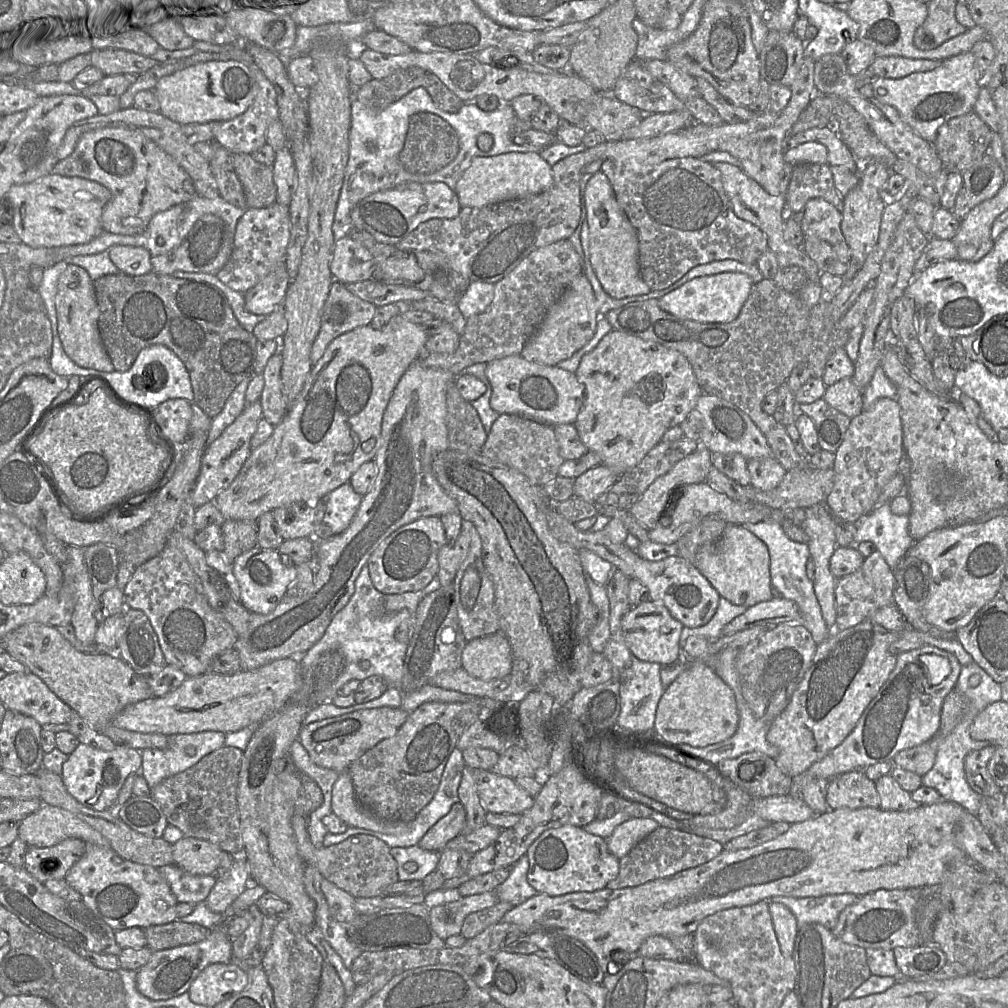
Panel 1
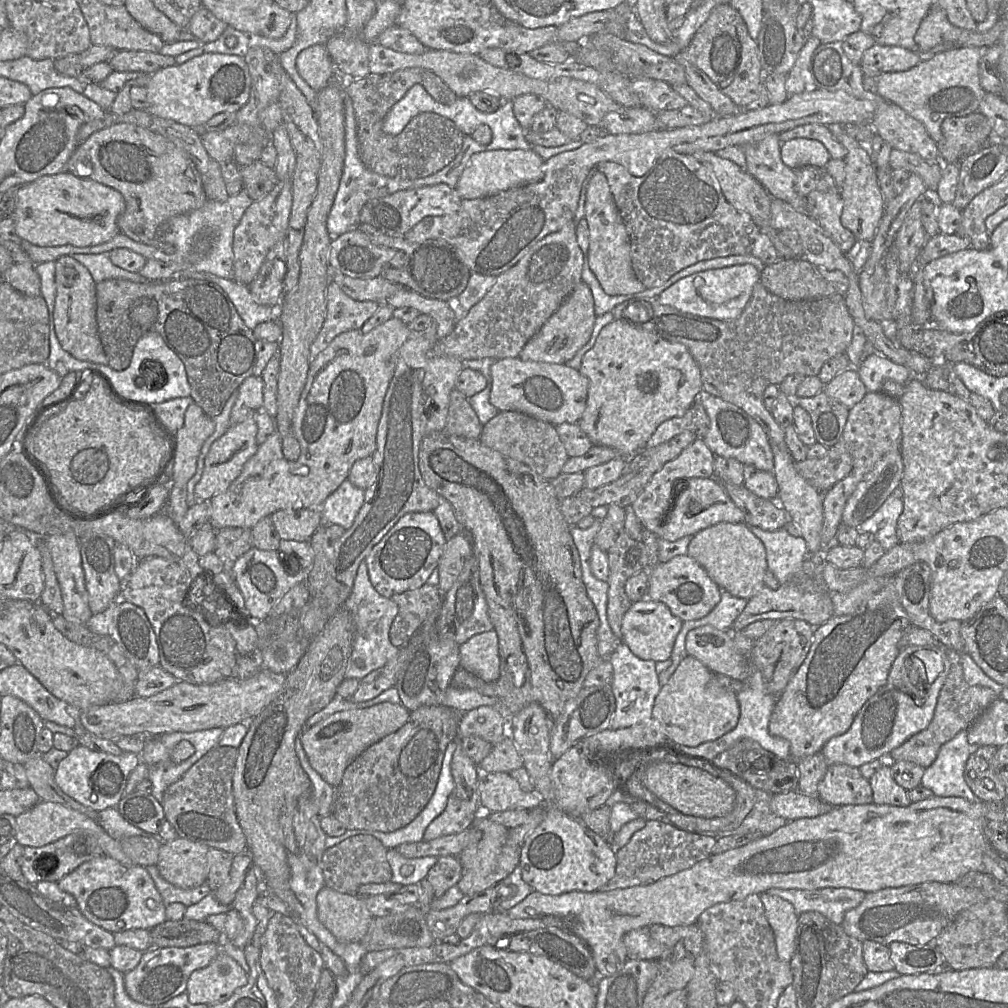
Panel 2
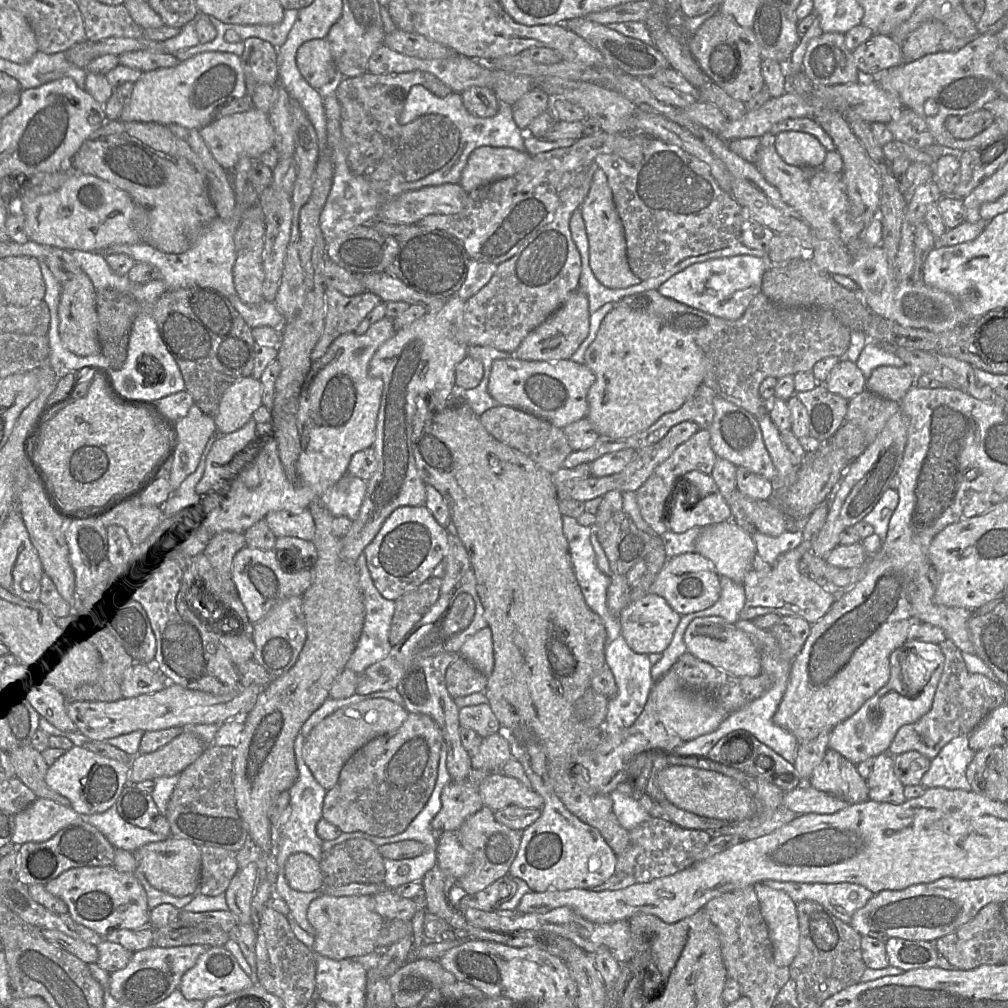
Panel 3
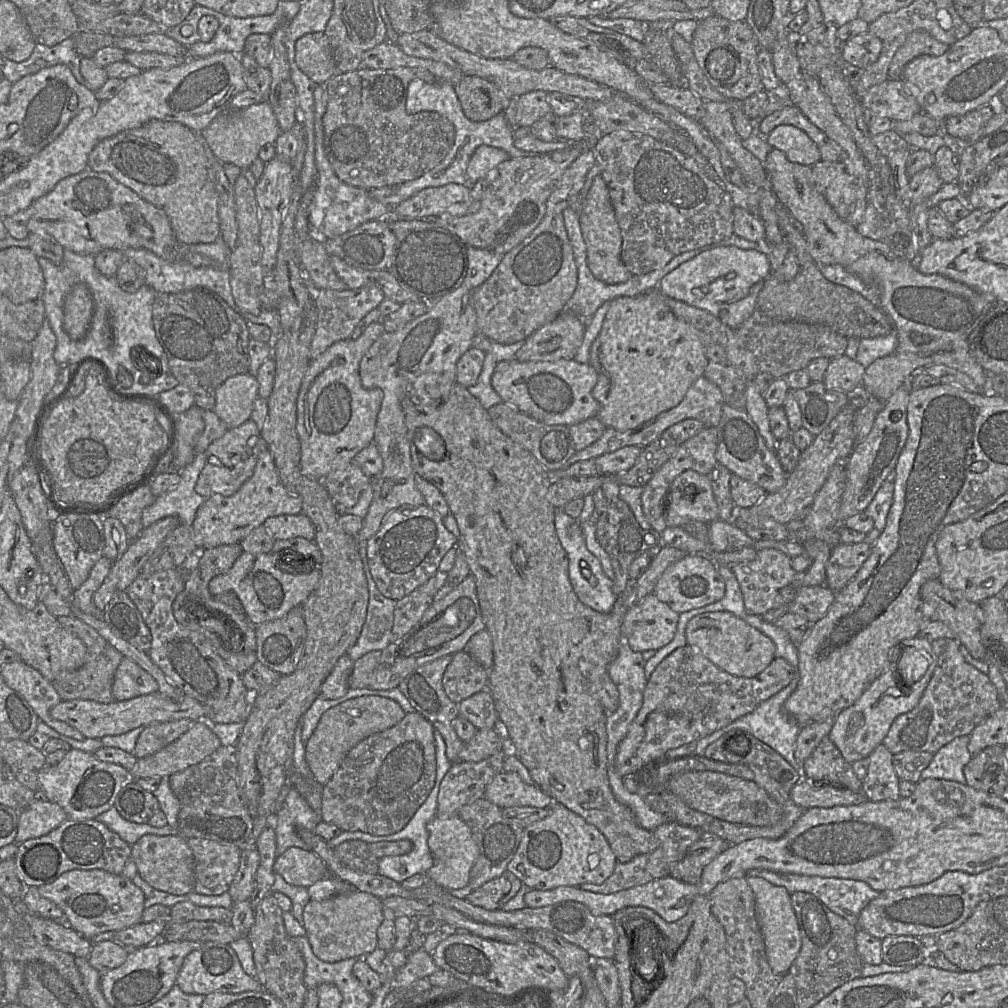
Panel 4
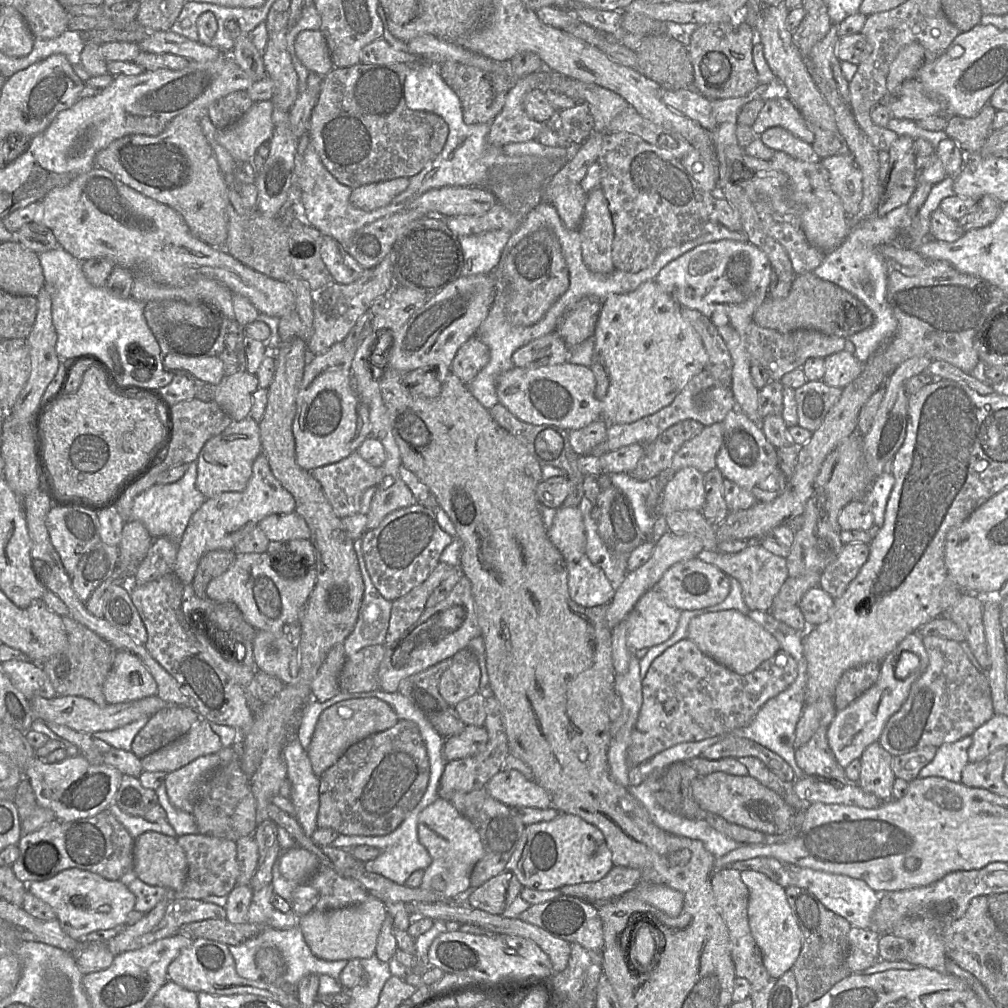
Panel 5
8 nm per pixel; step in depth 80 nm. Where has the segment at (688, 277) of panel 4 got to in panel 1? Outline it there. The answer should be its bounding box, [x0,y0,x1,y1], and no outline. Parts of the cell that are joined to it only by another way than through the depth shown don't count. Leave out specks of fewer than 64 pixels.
[659,272,754,323]

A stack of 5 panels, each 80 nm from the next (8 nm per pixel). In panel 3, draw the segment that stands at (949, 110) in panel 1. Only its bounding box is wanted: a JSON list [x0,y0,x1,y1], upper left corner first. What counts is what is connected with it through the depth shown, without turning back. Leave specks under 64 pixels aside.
[874,32,1001,152]

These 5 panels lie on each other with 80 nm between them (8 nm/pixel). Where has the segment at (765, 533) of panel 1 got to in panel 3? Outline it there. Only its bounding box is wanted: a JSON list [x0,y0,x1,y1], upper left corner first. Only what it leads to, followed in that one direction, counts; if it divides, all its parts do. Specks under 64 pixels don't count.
[752,529,804,566]

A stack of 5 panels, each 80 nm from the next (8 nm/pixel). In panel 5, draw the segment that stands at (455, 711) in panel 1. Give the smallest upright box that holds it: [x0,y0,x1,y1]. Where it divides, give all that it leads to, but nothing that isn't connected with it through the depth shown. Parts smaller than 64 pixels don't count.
[317,720,430,836]

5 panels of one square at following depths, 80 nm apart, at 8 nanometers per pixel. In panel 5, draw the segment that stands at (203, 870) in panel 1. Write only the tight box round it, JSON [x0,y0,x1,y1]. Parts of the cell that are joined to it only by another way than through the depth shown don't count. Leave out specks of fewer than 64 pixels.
[133,832,187,891]

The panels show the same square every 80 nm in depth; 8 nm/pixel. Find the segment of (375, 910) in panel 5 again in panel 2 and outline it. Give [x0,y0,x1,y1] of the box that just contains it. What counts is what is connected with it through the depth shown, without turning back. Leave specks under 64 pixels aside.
[317,886,373,942]

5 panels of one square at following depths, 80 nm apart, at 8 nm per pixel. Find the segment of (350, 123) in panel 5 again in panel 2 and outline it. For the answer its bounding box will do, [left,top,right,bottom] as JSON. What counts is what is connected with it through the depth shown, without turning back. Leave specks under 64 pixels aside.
[340,68,461,179]

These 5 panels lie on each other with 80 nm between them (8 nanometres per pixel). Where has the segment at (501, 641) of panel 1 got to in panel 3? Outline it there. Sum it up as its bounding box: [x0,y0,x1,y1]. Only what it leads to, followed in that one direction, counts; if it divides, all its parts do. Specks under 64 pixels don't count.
[459,627,494,677]

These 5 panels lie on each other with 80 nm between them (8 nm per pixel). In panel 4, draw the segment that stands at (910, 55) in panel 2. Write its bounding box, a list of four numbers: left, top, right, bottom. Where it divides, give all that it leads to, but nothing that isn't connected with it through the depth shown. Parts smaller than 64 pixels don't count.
[841,33,882,69]

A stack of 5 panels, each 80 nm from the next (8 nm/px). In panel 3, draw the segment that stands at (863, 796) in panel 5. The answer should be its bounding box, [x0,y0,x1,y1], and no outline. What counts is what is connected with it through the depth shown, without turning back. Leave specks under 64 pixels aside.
[783,783,850,815]

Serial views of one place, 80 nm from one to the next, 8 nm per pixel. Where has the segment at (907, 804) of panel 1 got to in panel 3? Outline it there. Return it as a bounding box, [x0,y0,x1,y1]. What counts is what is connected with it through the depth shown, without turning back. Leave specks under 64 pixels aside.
[866,752,906,804]

